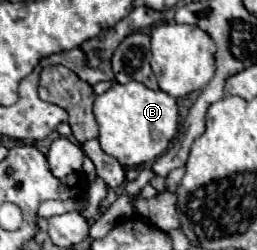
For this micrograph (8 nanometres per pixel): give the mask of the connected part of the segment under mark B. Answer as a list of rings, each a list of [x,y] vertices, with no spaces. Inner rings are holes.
[[[138,81],[126,85],[116,83],[94,101],[94,115],[100,127],[98,141],[102,151],[112,155],[120,165],[144,165],[160,157],[178,133],[178,105],[176,99],[164,91],[152,91]]]

